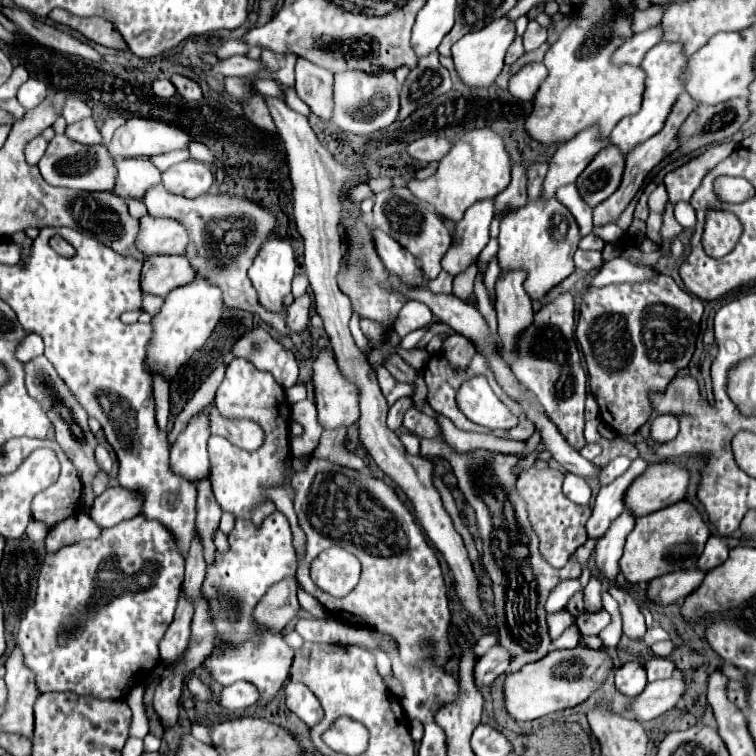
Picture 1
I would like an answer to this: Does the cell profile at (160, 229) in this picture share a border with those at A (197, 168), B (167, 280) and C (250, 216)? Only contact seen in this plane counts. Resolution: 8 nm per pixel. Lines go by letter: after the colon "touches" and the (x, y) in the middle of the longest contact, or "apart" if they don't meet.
A: apart
B: touches (165, 253)
C: touches (177, 221)

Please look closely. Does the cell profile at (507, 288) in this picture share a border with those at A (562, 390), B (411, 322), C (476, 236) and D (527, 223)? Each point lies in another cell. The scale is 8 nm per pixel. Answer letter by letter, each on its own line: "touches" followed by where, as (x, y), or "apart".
A: touches (519, 334)
B: apart
C: apart
D: touches (523, 282)

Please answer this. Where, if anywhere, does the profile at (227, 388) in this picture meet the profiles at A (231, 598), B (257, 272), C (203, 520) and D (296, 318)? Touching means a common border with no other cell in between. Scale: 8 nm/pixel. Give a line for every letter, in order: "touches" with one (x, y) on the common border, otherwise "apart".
A: touches (243, 519)
B: apart
C: touches (215, 496)
D: apart

